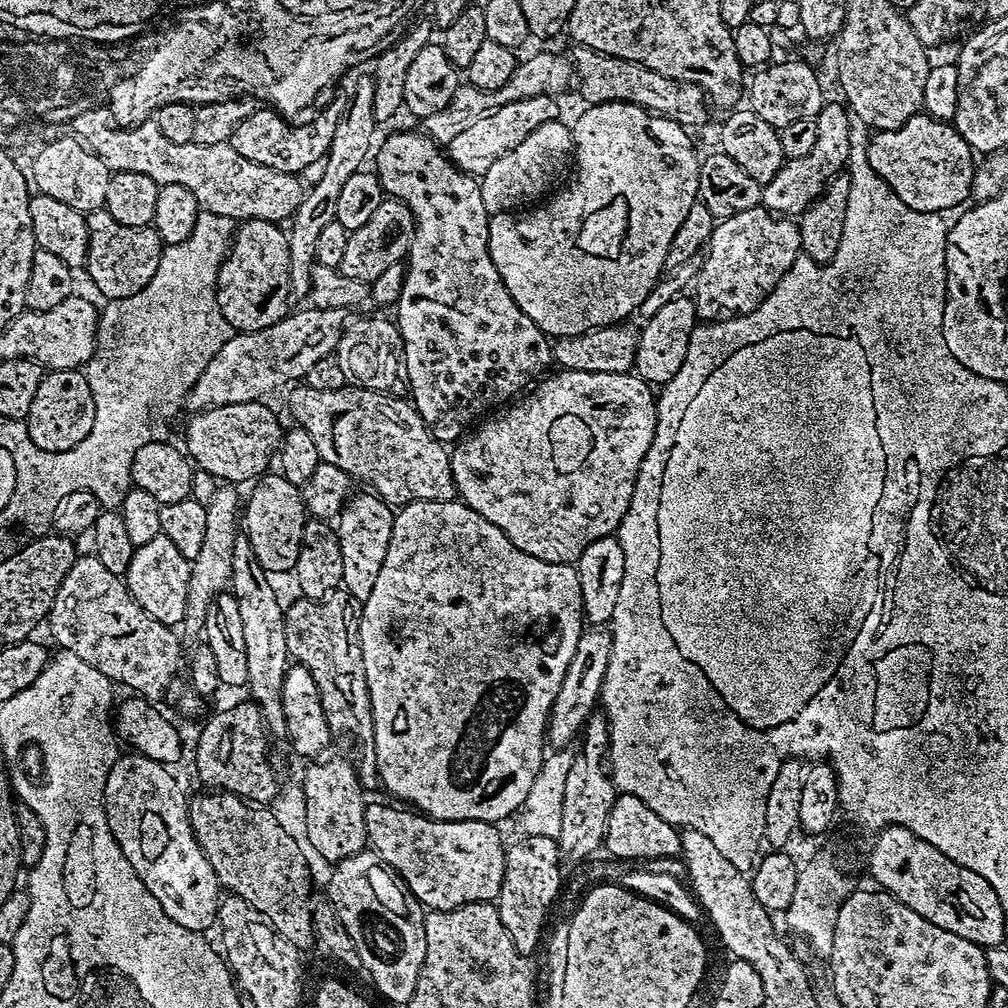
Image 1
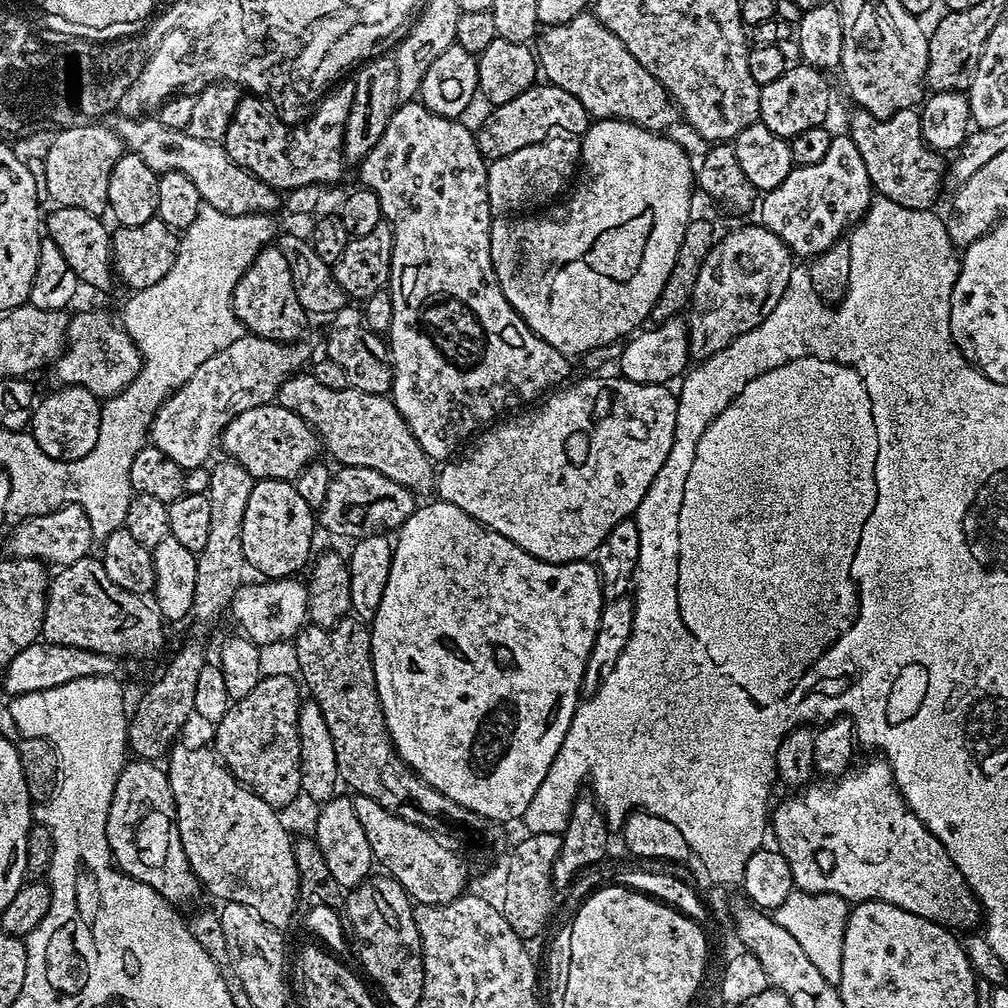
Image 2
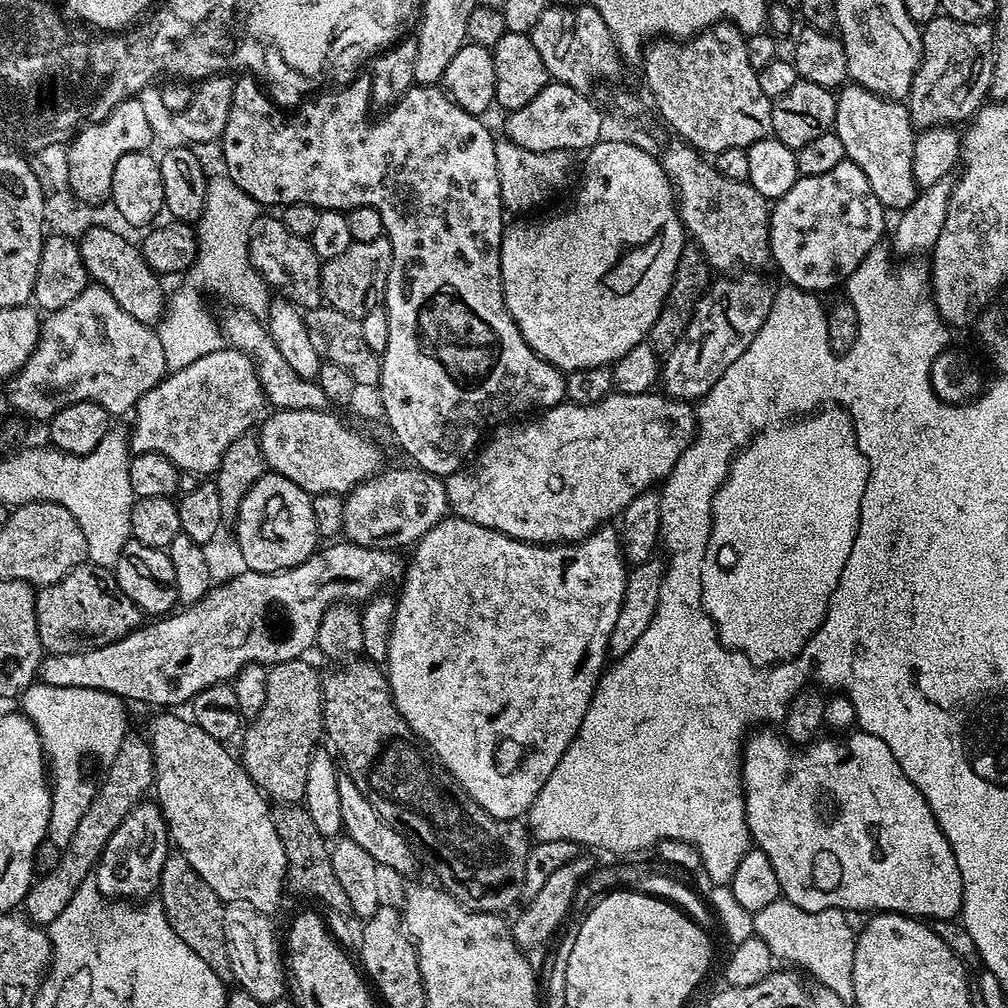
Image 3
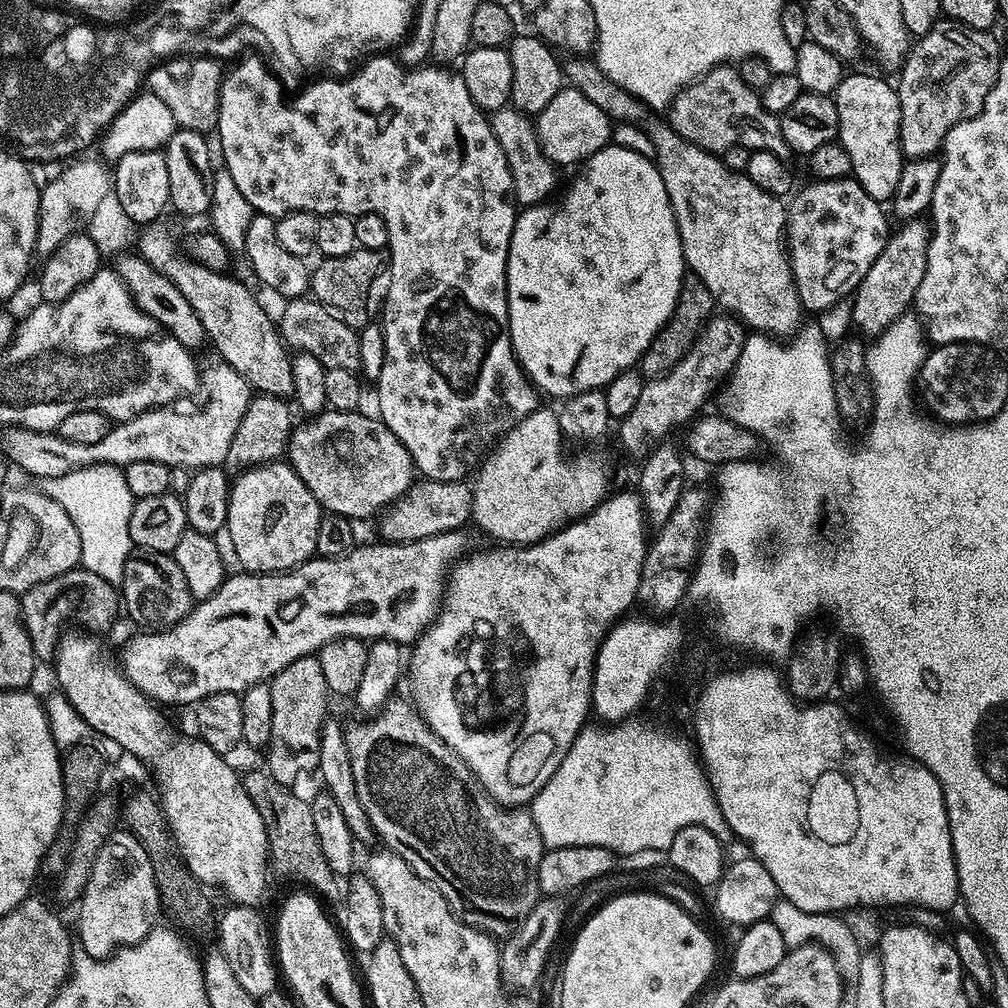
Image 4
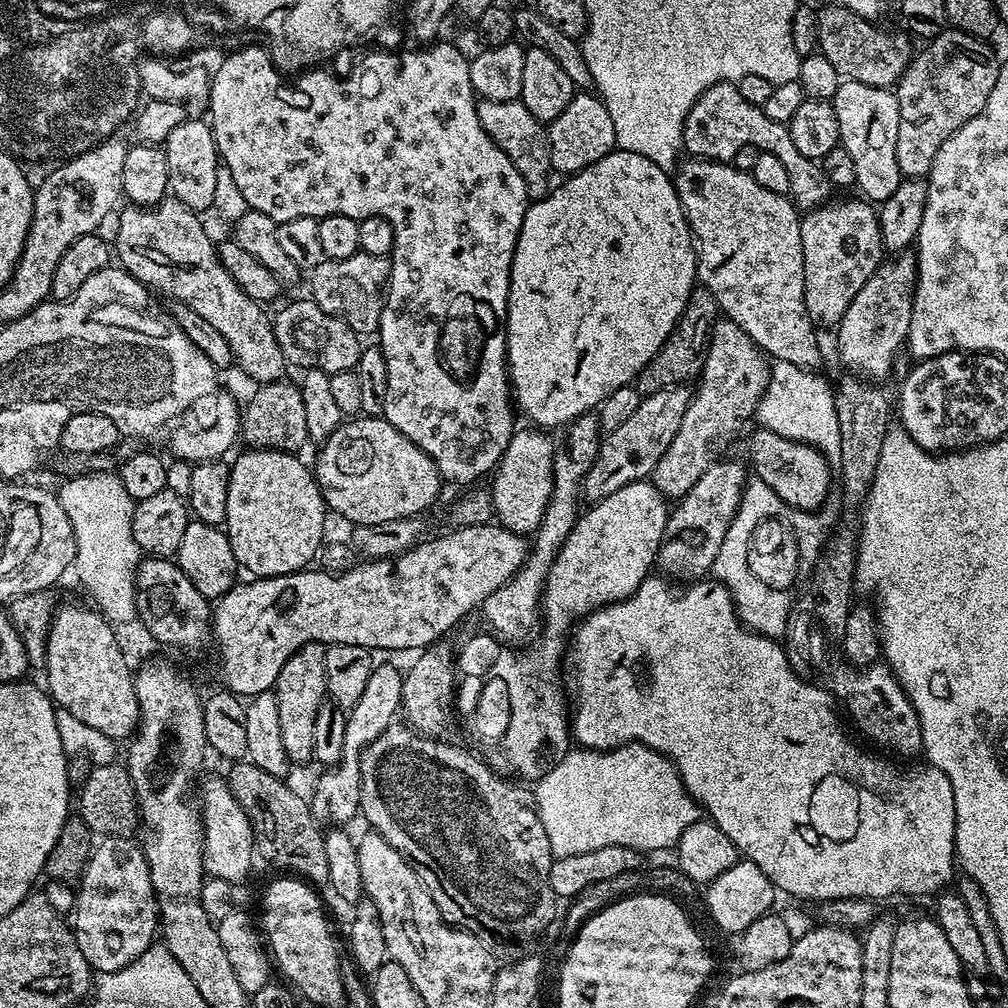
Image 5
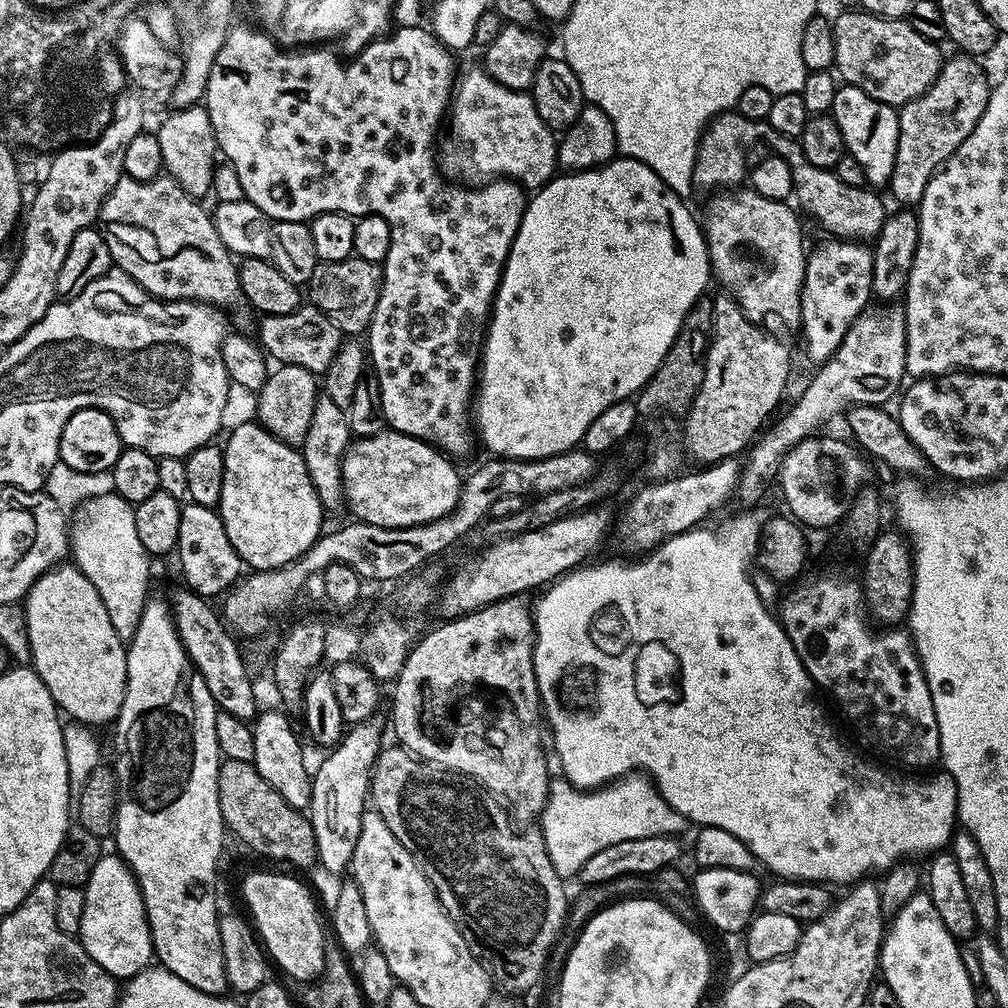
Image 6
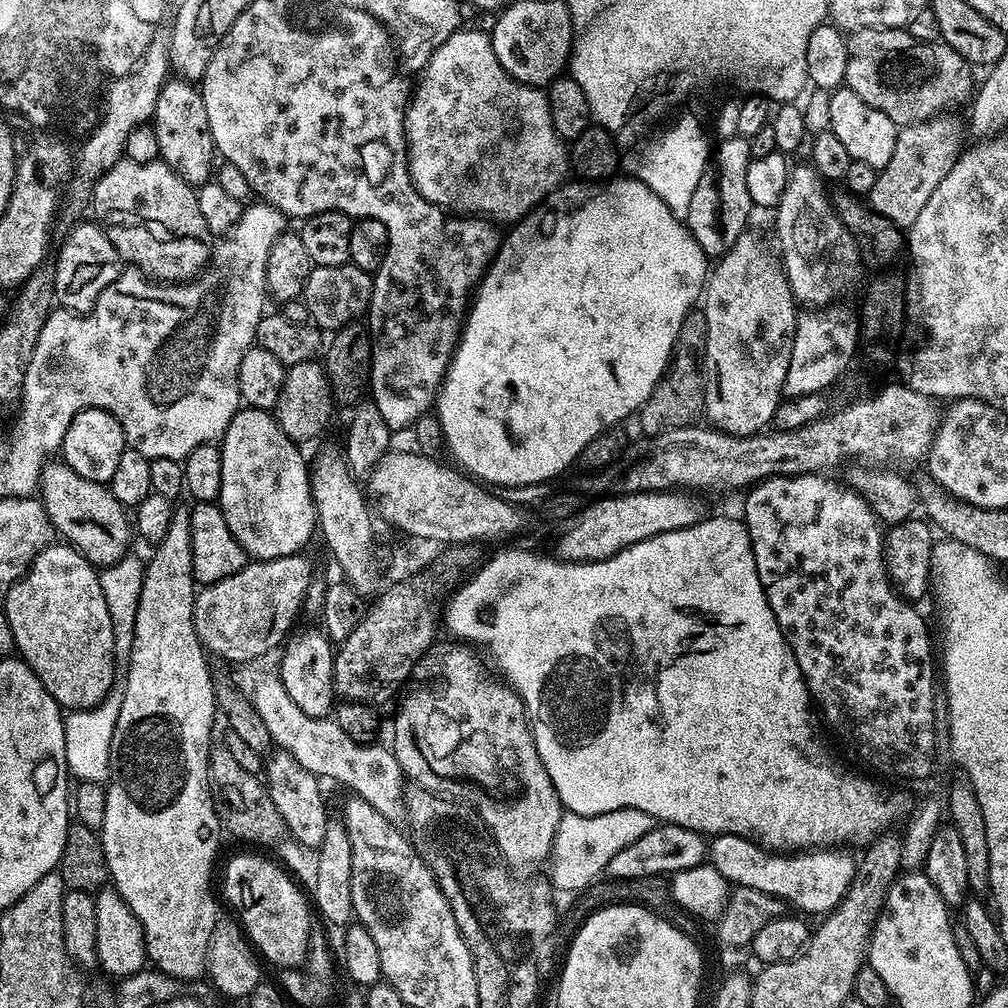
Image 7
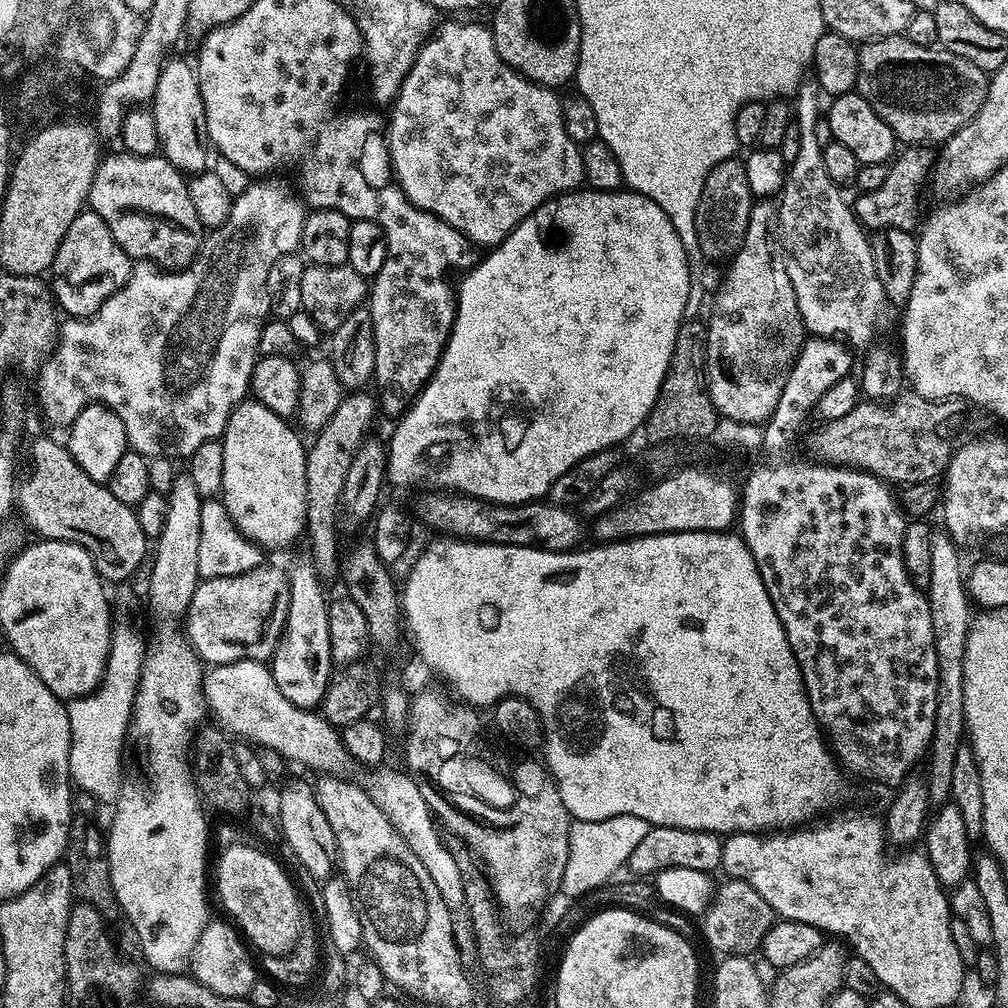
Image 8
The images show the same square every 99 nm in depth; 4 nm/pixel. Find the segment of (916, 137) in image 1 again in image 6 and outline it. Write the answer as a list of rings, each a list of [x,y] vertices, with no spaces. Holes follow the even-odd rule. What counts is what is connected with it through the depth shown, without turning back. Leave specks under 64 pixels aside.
[[[844,84],[837,87],[830,114],[838,122],[838,130],[842,130],[847,155],[858,158],[865,181],[872,186],[887,185],[894,174],[894,158],[898,150],[900,118],[897,109],[886,102],[878,102],[878,98],[870,98],[870,94],[854,86]]]

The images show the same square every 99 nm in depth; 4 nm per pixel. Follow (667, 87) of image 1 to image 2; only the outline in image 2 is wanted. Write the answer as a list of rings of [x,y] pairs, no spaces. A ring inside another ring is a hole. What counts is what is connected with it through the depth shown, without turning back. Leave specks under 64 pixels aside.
[[[581,14],[570,18],[570,22],[547,25],[539,33],[534,51],[543,79],[566,90],[566,94],[574,94],[574,98],[586,106],[589,117],[628,120],[661,134],[681,123],[680,110],[662,82],[658,82],[594,14]]]

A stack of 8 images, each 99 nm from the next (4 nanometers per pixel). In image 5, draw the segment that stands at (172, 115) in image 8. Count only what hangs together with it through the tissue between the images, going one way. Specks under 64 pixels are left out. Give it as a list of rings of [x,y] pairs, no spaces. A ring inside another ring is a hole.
[[[186,118],[170,134],[162,145],[168,167],[168,191],[171,198],[188,207],[190,211],[204,214],[214,202],[214,186],[218,183],[218,170],[222,167],[218,159],[216,143],[212,137],[212,125],[207,119]]]

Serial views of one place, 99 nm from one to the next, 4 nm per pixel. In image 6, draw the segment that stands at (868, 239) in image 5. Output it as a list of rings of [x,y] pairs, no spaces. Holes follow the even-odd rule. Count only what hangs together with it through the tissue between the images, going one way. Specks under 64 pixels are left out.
[[[828,238],[825,244],[807,253],[804,285],[801,287],[801,322],[799,335],[804,335],[804,356],[813,366],[826,363],[850,326],[869,307],[872,295],[872,253],[867,243]]]

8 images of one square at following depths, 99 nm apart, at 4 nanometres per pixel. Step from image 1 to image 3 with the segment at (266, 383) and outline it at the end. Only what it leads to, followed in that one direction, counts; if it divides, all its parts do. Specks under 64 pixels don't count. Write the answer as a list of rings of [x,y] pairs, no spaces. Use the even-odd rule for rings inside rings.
[[[225,346],[198,358],[190,366],[171,371],[137,402],[134,409],[136,421],[130,427],[131,451],[162,454],[170,458],[180,471],[194,472],[199,476],[215,473],[227,446],[251,429],[254,414],[261,404],[264,404],[264,395],[252,359],[237,348]]]

